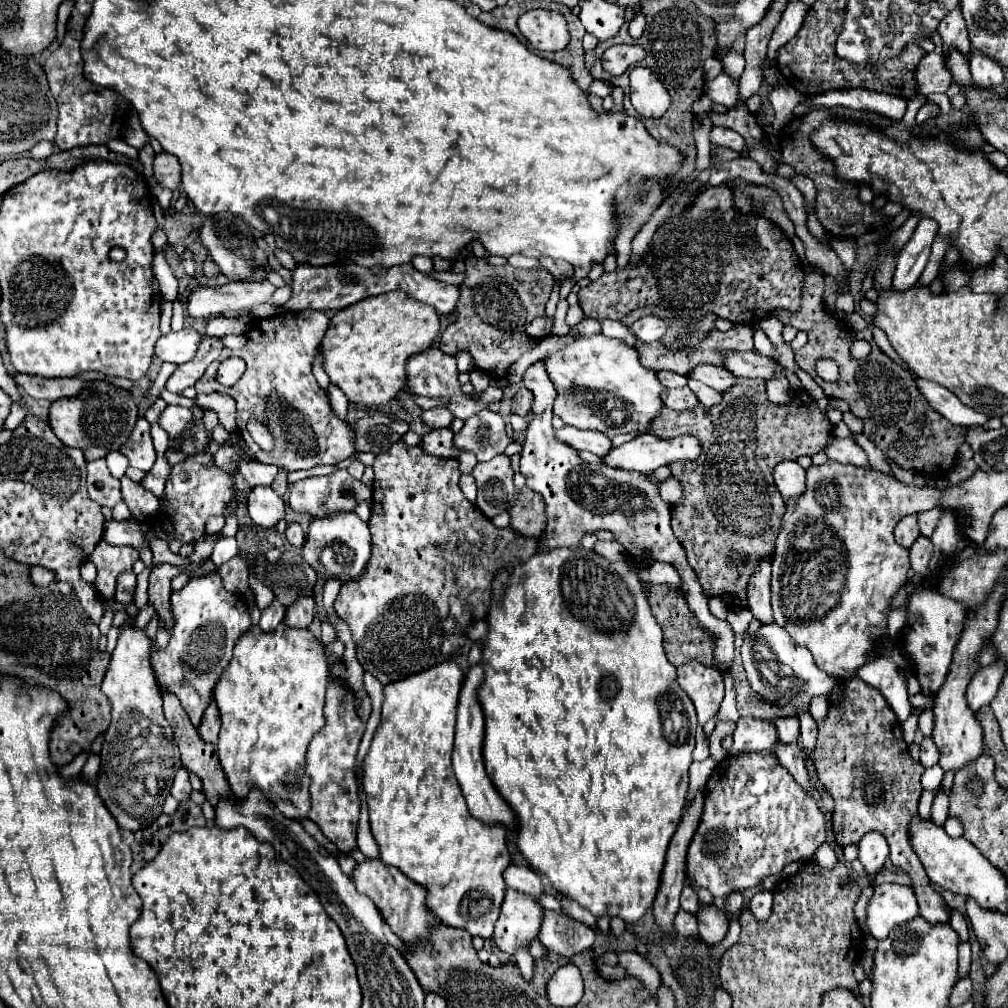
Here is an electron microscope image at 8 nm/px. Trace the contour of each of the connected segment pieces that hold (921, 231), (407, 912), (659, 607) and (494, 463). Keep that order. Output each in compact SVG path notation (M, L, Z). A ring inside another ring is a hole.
M920 219L914 235L910 241L902 247L898 255L898 265L896 273L892 279L892 289L894 291L906 291L918 281L918 275L924 271L928 257L930 257L930 247L936 237L938 223L932 219Z
M368 859L366 863L360 863L354 869L352 879L356 883L358 893L368 895L378 905L388 927L404 943L414 945L418 941L426 941L426 937L430 935L430 929L434 929L434 925L440 925L440 921L430 913L430 909L426 909L426 889L422 889L422 885L410 881L396 867L390 867L390 865L382 863L380 859Z
M650 585L648 601L652 607L652 615L656 617L656 621L664 631L664 649L666 649L668 661L678 667L690 659L696 659L704 665L714 667L714 643L710 641L710 633L706 633L702 625L694 621L694 613L690 613L690 607L686 605L686 593L682 593L682 587Z
M496 455L486 463L478 463L472 471L478 485L476 507L488 515L500 515L510 509L516 497L516 487L512 483L514 471L506 455Z

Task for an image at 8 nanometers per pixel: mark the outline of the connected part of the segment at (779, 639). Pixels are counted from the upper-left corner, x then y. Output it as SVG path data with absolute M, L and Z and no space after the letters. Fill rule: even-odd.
M762 625L756 635L746 635L742 645L742 661L750 687L764 701L784 707L792 703L796 711L810 711L810 701L818 695L828 695L834 679L814 665L814 657L806 647L794 645L792 637L780 625Z

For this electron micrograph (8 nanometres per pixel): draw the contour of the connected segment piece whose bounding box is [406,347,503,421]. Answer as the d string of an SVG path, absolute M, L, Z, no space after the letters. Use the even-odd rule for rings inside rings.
M430 347L428 351L420 353L420 355L414 355L408 365L408 387L416 393L416 395L422 395L422 397L434 397L434 395L440 395L444 399L448 399L448 409L454 413L454 417L466 421L468 417L472 417L474 413L478 413L480 409L486 409L488 403L499 402L503 398L503 390L498 387L488 387L484 393L480 393L480 399L478 401L472 401L470 395L464 395L460 391L460 383L458 383L458 367L456 367L456 357L452 355L446 355L442 353L440 349L434 349Z

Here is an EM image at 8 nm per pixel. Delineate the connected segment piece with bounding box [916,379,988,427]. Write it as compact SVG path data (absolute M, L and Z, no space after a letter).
M916 379L916 385L918 391L926 397L926 401L930 401L930 405L934 405L934 409L938 409L938 413L942 413L954 425L970 427L970 425L984 425L988 421L988 417L960 403L960 399L952 391L946 391L942 385L926 379Z

